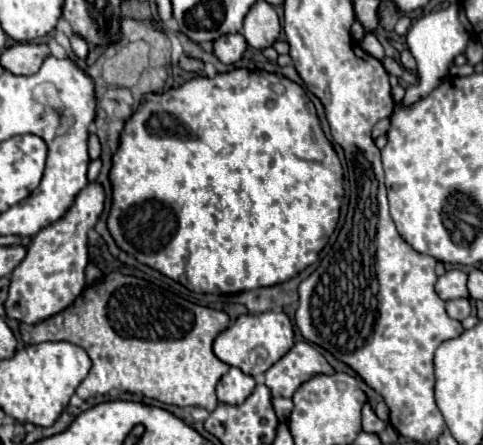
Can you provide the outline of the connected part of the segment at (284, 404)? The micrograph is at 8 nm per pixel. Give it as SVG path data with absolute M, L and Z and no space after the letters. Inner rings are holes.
M272 398L272 406L280 421L285 421L289 418L293 409L293 402L287 398Z

